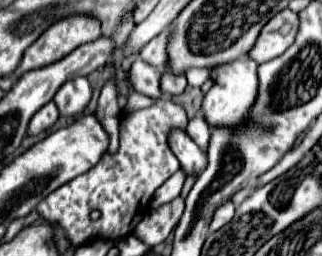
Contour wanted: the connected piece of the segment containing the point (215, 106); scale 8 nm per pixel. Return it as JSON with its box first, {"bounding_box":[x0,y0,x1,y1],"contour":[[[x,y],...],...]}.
{"bounding_box":[203,62,257,126],"contour":[[[231,62],[219,64],[219,68],[211,68],[213,86],[205,94],[203,114],[211,126],[235,126],[241,124],[257,98],[257,64],[255,62]]]}

